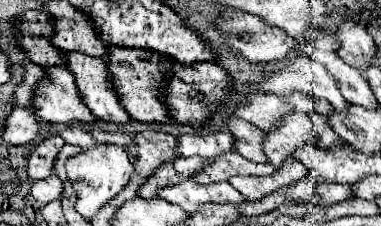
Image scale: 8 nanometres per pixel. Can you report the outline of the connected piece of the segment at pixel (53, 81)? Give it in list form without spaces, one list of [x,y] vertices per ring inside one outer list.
[[[47,68],[51,74],[49,80],[45,80],[35,90],[35,112],[45,122],[63,122],[63,124],[91,124],[99,122],[99,118],[89,112],[87,106],[83,106],[83,98],[77,92],[75,74],[71,74],[67,68]]]

